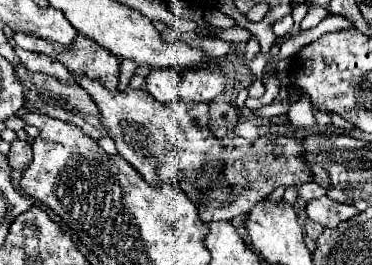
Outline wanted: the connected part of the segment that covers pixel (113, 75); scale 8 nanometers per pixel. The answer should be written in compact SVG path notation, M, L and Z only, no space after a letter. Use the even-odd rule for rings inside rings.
M17 33L17 45L27 51L49 55L53 61L63 63L73 75L103 81L111 91L115 91L119 83L119 59L113 53L107 53L107 49L103 49L101 45L95 45L95 41L83 37L81 33L71 47L63 47L53 41L31 37L25 33Z

